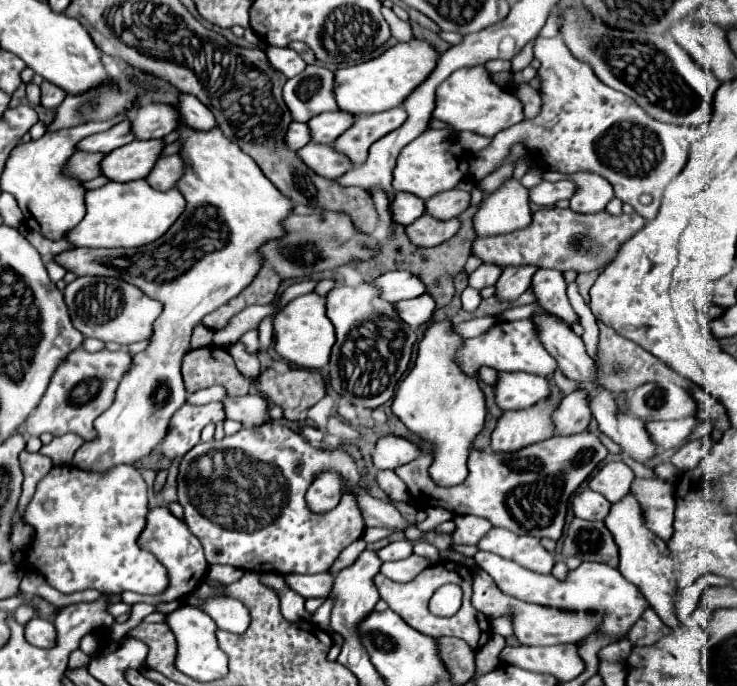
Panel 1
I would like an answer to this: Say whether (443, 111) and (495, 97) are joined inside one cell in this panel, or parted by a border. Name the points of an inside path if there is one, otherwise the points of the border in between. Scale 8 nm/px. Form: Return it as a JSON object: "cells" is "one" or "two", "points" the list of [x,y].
{"cells":"one","points":[[469,111]]}

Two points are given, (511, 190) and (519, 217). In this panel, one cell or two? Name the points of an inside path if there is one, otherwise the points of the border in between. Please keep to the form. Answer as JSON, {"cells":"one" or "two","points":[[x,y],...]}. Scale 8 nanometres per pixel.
{"cells":"one","points":[[512,204]]}

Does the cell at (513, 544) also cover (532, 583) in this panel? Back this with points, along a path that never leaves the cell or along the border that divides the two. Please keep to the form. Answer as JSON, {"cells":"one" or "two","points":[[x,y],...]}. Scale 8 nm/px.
{"cells":"two","points":[[479,550],[492,552],[497,554],[497,556],[501,556],[501,558],[517,562],[517,564],[531,572],[552,575]]}

